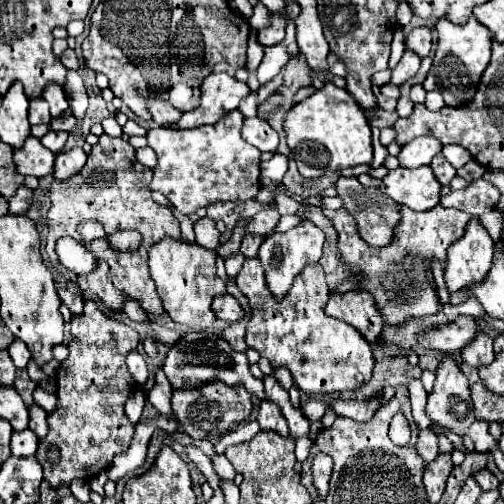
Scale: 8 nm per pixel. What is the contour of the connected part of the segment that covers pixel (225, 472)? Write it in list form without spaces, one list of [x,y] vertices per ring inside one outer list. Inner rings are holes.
[[[214,455],[212,457],[212,465],[214,465],[214,471],[216,471],[216,475],[220,479],[224,479],[224,481],[232,481],[234,479],[236,471],[234,471],[232,463],[224,455]]]

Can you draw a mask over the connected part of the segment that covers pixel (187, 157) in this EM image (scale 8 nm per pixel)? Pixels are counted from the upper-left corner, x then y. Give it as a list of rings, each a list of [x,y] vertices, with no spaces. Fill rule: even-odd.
[[[230,111],[214,125],[202,125],[190,131],[150,129],[148,145],[156,151],[158,165],[152,169],[152,191],[164,193],[170,203],[184,215],[194,213],[214,201],[248,201],[254,199],[260,183],[260,151],[242,139],[242,113]]]

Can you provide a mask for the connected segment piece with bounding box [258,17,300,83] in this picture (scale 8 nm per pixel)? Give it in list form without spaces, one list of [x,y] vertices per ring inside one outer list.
[[[284,17],[284,19],[286,19],[286,37],[284,37],[284,41],[270,47],[260,45],[262,51],[264,51],[262,63],[260,63],[260,67],[258,67],[258,81],[260,81],[260,83],[266,83],[266,81],[270,81],[274,75],[278,75],[280,69],[282,69],[294,55],[298,55],[298,51],[300,51],[298,41],[296,41],[296,23],[294,23],[294,19],[288,19],[288,17]]]

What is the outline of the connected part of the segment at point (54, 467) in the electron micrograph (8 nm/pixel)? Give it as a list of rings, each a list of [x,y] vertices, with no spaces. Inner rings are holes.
[[[94,301],[84,303],[82,315],[72,315],[70,331],[70,355],[56,371],[58,405],[48,413],[50,431],[38,443],[36,451],[36,459],[44,467],[44,479],[50,485],[70,483],[76,477],[90,481],[112,463],[116,453],[124,453],[130,447],[136,431],[136,425],[124,411],[124,403],[136,389],[136,381],[126,367],[126,355],[138,347],[140,335],[126,323],[102,313]],[[48,445],[60,449],[58,463],[46,461]]]

